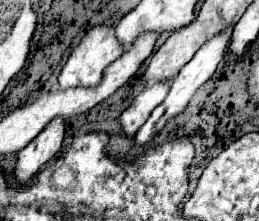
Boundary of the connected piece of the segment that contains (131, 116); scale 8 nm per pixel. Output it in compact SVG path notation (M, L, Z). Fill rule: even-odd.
M153 83L153 87L145 87L143 93L139 93L133 99L133 103L119 117L123 137L133 139L133 135L149 119L151 111L167 97L167 91L169 91L169 83Z

